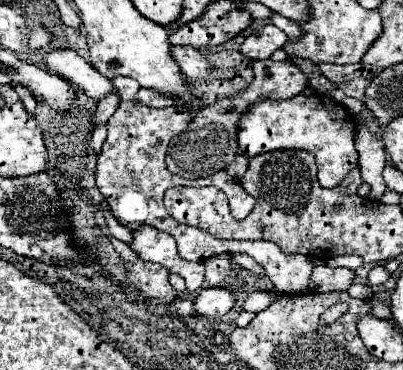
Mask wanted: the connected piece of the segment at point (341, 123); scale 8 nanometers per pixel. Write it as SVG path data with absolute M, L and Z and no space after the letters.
M312 93L290 101L264 99L246 109L238 121L238 147L244 157L254 157L272 149L306 149L316 155L318 181L322 187L336 187L356 165L354 115L328 95Z

